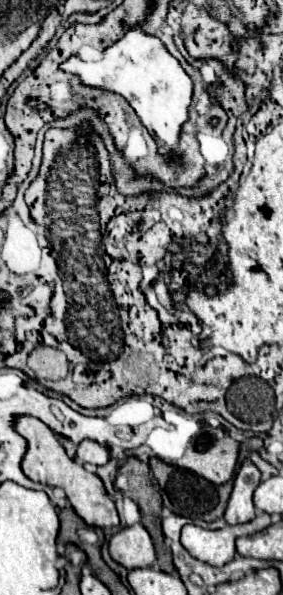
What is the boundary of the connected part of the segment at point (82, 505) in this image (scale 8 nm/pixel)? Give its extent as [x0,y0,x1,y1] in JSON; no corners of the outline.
[16,417,118,527]

